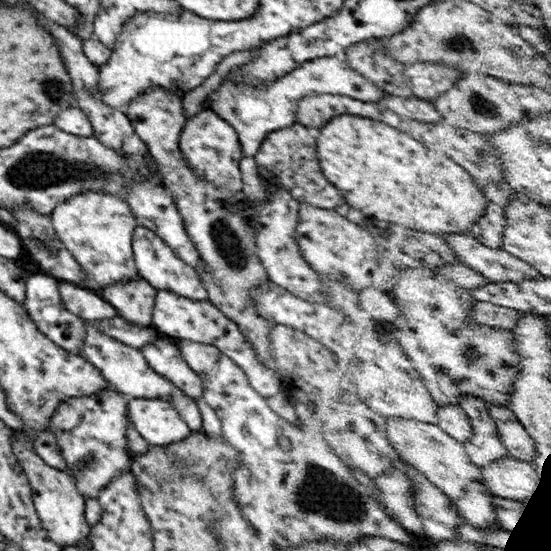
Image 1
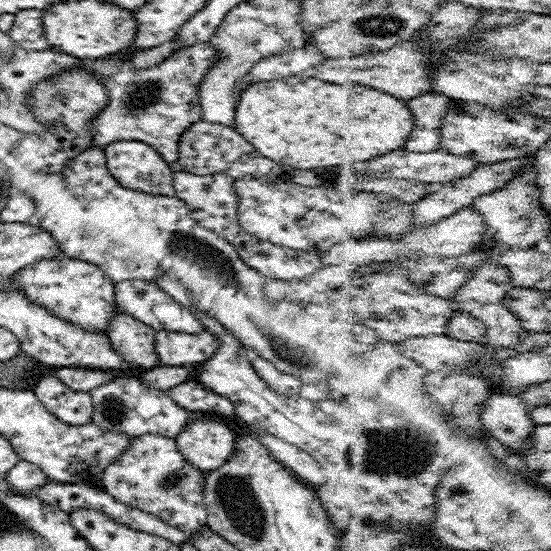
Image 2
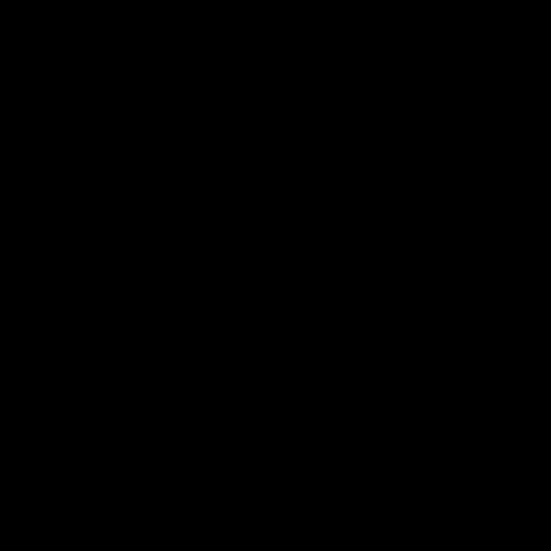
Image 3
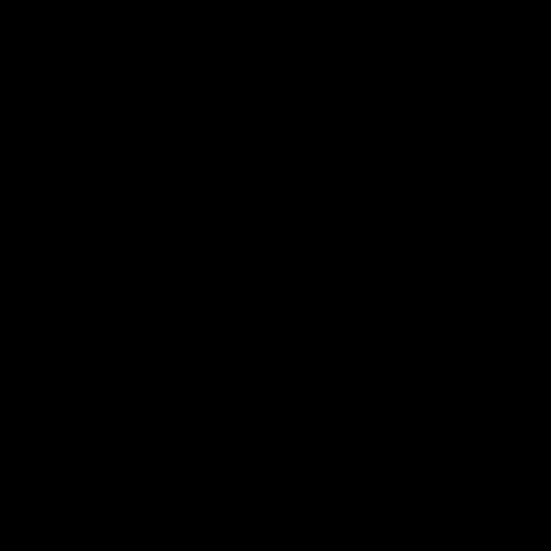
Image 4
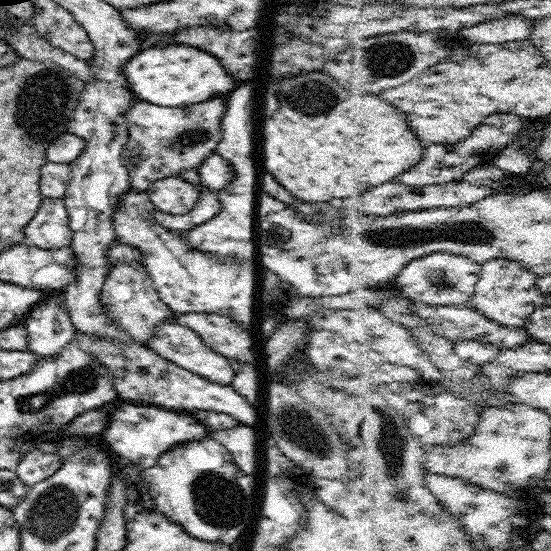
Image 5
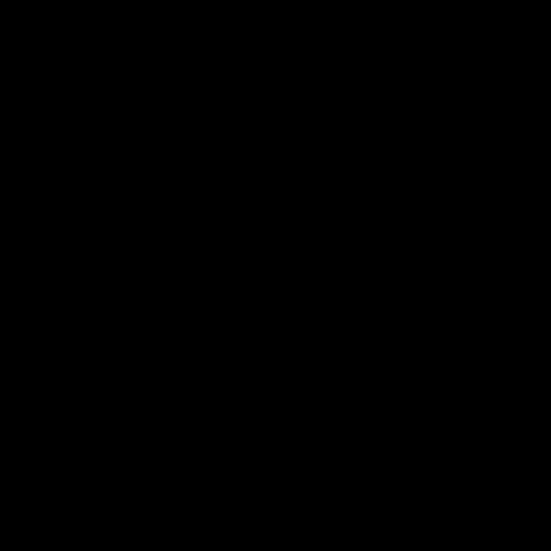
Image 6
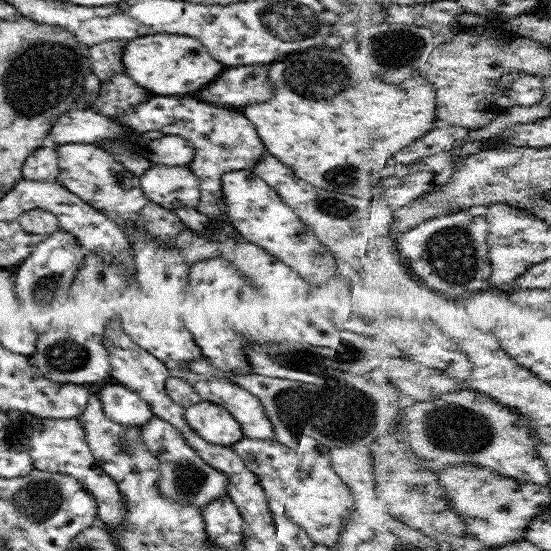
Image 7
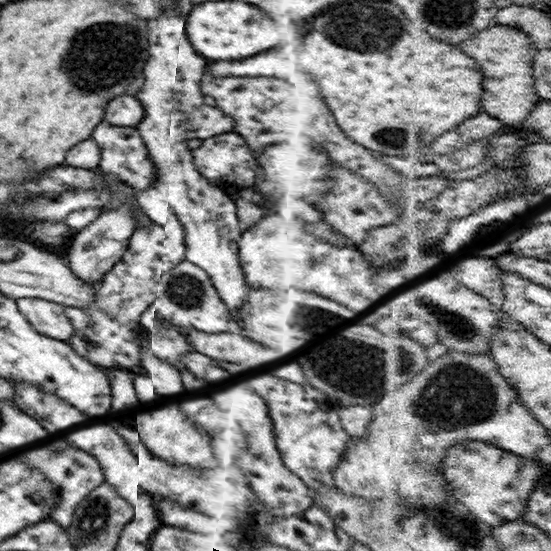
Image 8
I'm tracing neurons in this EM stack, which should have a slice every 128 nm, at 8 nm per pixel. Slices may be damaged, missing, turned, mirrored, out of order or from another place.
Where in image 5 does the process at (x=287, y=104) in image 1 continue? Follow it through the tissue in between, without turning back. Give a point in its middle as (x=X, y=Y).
(x=166, y=141)

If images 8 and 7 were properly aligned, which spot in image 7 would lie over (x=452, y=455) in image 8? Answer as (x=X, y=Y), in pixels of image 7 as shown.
(x=444, y=489)

